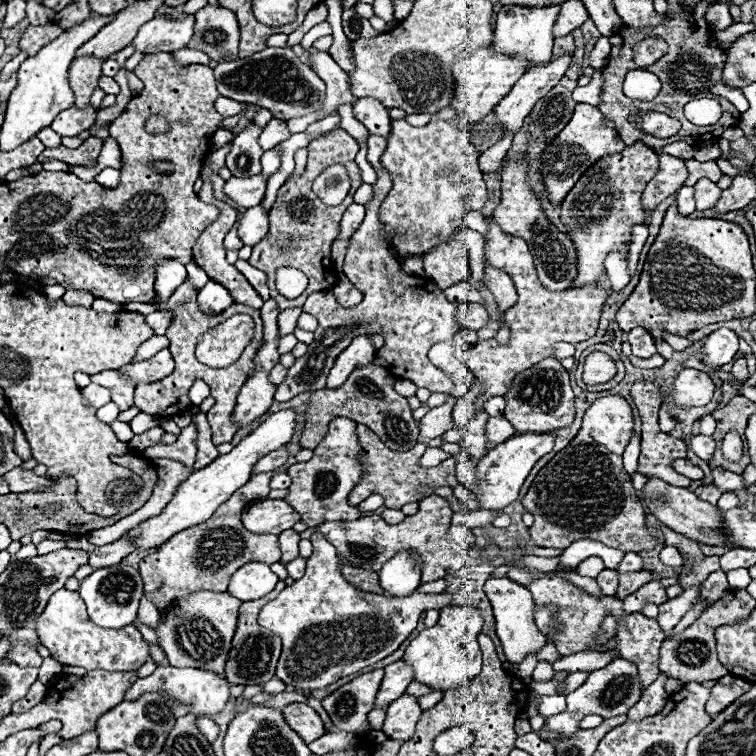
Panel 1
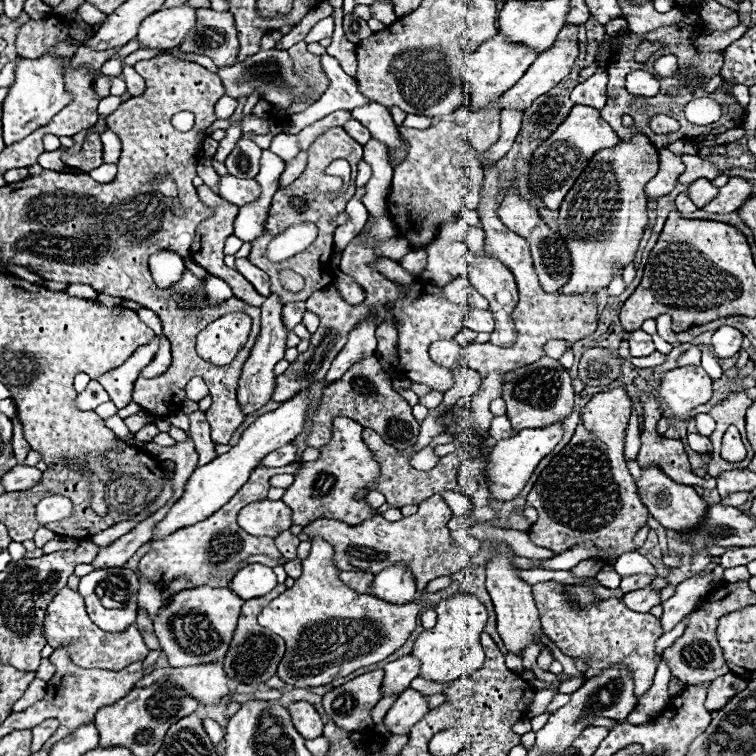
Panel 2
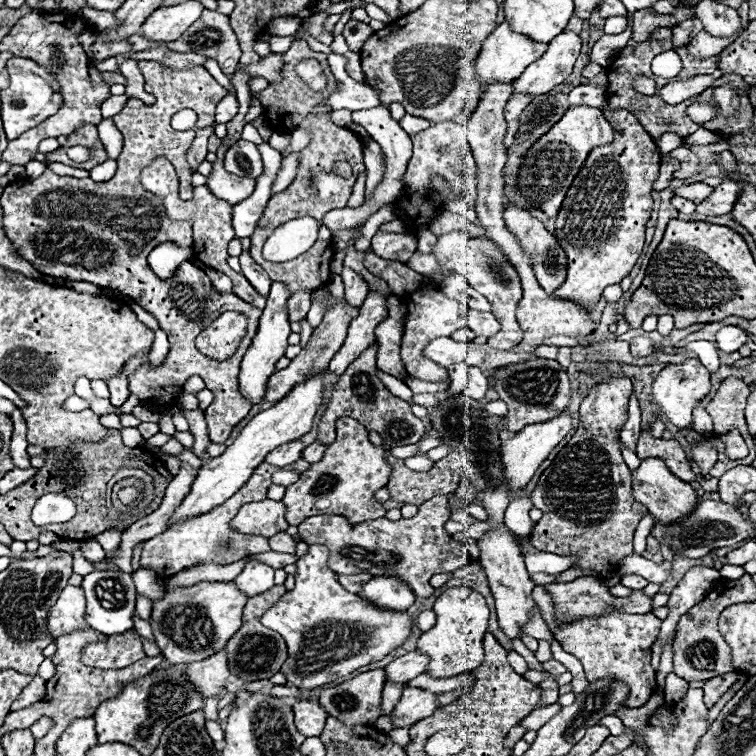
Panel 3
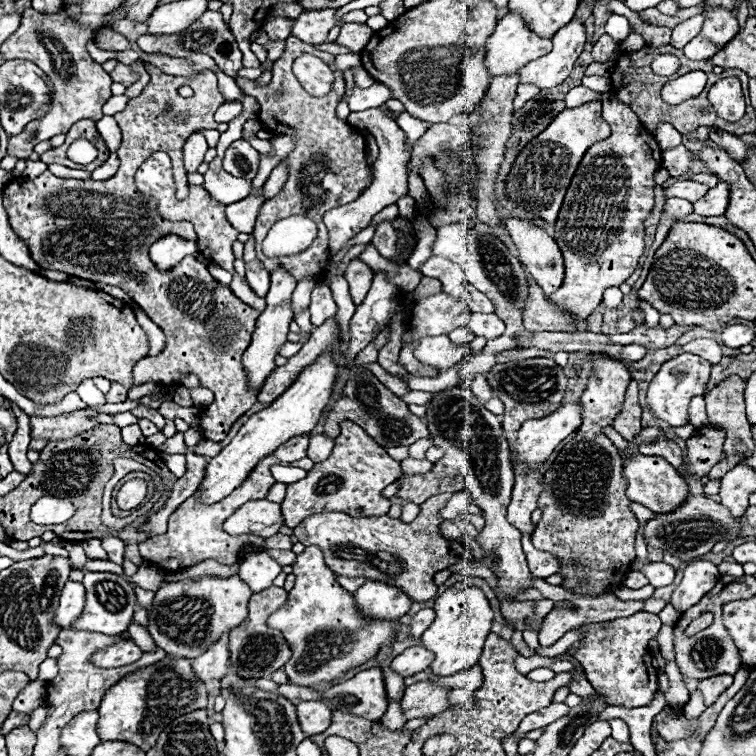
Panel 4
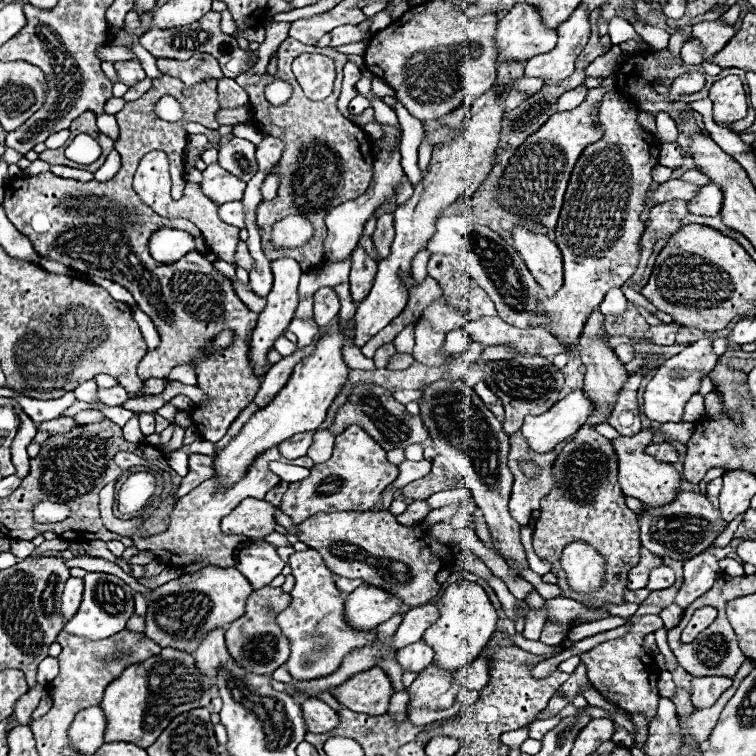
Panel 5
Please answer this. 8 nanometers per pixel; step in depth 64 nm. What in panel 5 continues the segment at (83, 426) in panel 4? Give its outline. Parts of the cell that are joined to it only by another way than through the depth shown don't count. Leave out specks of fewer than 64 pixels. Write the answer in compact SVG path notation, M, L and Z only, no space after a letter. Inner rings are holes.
M62 416L62 418L54 418L52 420L35 423L37 429L42 432L48 432L50 436L56 436L56 434L66 434L68 430L76 428L78 422L74 418L68 418L68 416Z

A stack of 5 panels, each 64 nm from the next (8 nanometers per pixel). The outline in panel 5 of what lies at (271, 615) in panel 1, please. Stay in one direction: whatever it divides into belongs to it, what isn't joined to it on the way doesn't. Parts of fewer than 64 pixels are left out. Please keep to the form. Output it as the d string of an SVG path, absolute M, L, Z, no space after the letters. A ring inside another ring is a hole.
M308 548L304 552L294 552L288 564L292 568L292 576L296 578L296 586L290 592L292 602L274 618L274 622L282 628L284 636L290 640L292 652L286 662L286 668L294 680L324 678L324 674L336 672L344 656L352 654L352 650L358 650L360 646L368 646L368 642L374 642L378 638L378 630L356 630L348 626L344 616L342 592L336 588L332 572L324 566L324 560L318 554L318 550Z

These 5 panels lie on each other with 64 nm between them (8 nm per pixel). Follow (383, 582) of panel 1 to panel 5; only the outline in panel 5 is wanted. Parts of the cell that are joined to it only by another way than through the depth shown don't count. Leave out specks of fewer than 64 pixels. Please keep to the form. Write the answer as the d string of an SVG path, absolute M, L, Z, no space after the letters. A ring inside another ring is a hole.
M360 586L346 598L346 620L356 630L370 630L400 614L404 602L376 586Z

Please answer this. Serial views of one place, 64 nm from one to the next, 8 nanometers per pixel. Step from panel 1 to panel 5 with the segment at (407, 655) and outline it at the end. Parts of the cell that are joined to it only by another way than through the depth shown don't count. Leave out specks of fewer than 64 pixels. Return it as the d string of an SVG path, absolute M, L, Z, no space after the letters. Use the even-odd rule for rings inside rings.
M458 580L450 584L438 602L440 618L422 634L422 640L428 642L428 646L432 646L432 650L436 652L434 666L440 666L442 670L460 670L480 656L492 632L496 632L498 614L482 586L468 580Z

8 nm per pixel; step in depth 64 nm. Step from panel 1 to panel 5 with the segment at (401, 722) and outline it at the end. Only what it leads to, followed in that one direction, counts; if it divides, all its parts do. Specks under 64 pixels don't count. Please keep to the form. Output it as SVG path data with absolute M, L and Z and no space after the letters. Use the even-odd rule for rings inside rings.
M428 666L426 670L422 670L418 674L418 678L412 682L412 686L408 688L408 708L426 708L426 710L444 710L450 708L456 700L458 690L462 688L458 682L452 682L452 674L454 672L444 672L438 666Z

